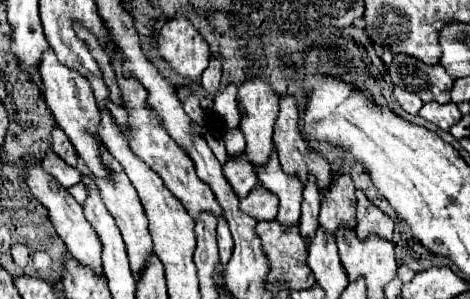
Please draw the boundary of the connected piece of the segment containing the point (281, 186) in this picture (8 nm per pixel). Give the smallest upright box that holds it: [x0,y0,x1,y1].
[258,152,302,228]

